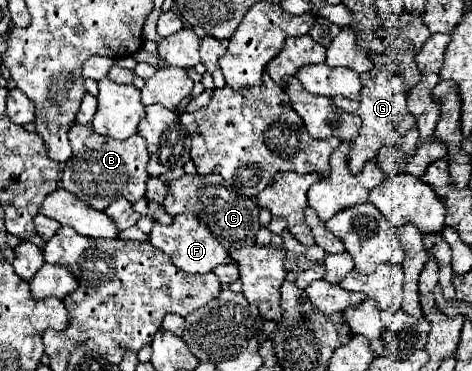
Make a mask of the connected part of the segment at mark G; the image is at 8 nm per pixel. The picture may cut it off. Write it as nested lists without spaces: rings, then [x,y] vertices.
[[[378,76],[370,88],[362,88],[360,100],[332,98],[332,102],[336,104],[336,108],[350,112],[350,114],[356,114],[362,120],[360,130],[358,130],[358,138],[352,140],[350,154],[346,156],[346,162],[348,162],[348,168],[352,174],[358,174],[368,160],[374,160],[376,152],[382,146],[396,144],[408,130],[412,130],[416,126],[414,116],[410,116],[408,108],[406,108],[406,90],[404,90],[400,76],[388,76],[388,78]]]

